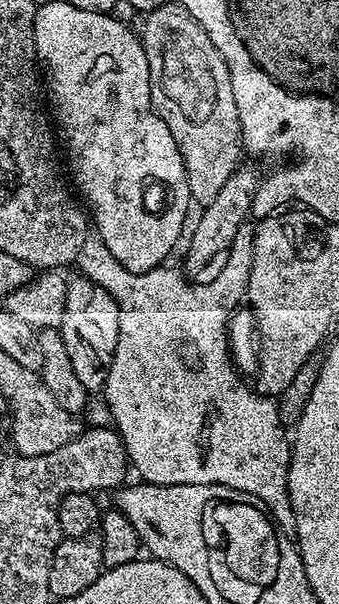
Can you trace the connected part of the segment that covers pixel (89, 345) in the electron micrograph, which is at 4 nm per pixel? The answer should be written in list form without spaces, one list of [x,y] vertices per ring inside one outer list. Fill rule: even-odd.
[[[84,276],[76,277],[70,277],[67,281],[67,304],[59,329],[63,344],[67,344],[67,356],[83,388],[101,392],[115,360],[115,344],[119,340],[119,308],[113,297],[99,288],[99,284]]]

